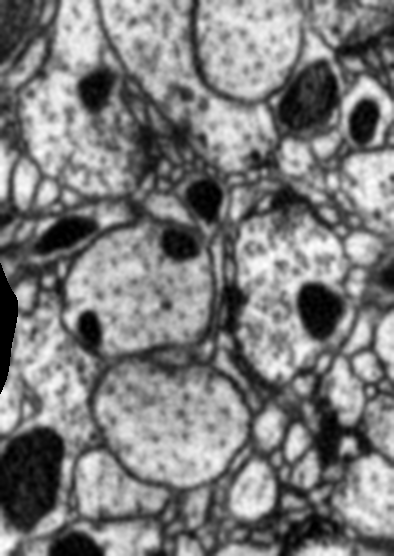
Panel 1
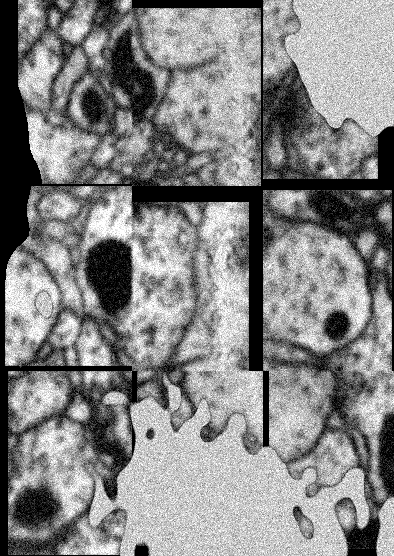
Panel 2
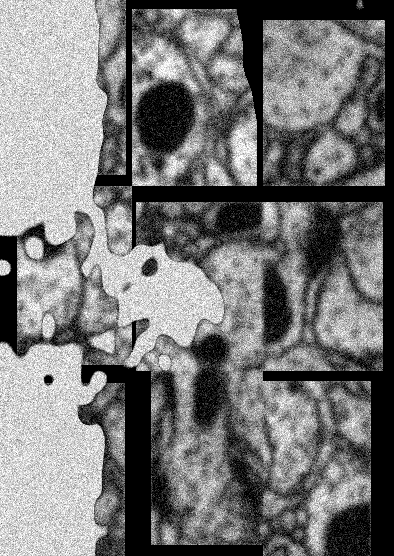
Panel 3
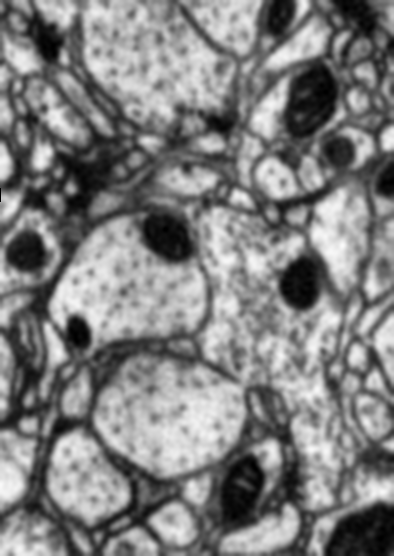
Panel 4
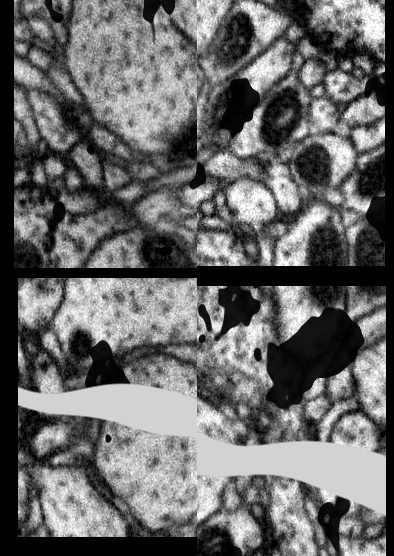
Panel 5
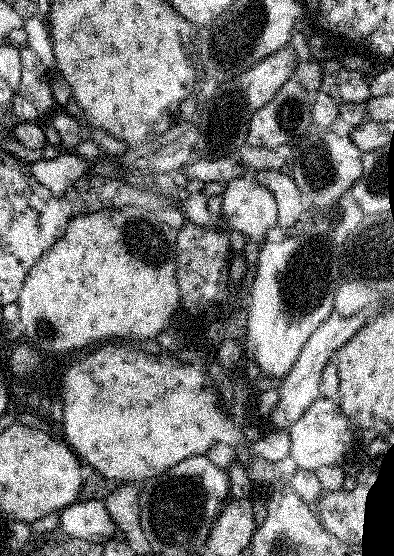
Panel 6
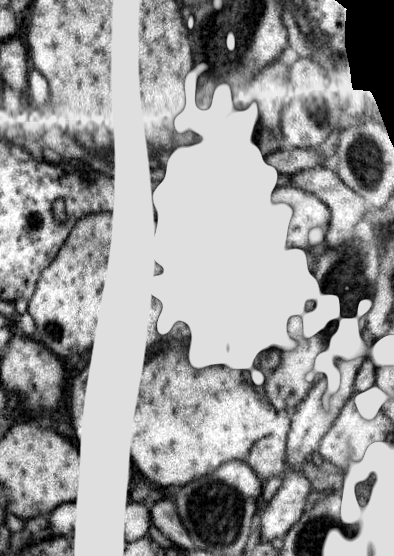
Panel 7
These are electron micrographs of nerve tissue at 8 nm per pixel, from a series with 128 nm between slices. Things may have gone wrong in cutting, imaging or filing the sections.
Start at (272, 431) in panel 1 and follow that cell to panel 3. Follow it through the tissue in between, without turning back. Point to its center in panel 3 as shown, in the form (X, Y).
(353, 118)

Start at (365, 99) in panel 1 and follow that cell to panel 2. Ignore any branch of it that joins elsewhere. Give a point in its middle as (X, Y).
(86, 109)

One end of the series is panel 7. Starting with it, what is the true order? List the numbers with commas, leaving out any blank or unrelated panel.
7, 6, 5, 4, 3, 2, 1

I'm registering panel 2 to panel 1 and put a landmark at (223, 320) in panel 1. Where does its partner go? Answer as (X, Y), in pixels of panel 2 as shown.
(199, 303)

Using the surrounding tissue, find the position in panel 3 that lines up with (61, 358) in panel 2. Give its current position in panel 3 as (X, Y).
(336, 389)

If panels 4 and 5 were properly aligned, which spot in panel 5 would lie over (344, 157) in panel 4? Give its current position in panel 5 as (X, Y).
(315, 165)

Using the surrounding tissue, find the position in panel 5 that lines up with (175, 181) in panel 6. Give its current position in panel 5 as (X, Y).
(196, 205)

